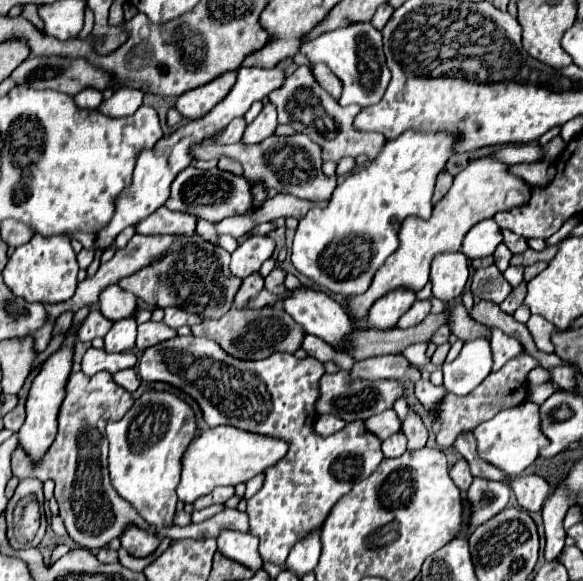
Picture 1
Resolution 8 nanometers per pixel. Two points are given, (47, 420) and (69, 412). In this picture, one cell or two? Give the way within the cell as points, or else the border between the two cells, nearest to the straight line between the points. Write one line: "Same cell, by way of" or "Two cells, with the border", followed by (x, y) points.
Two cells, with the border (40, 459), (44, 458), (44, 455), (47, 454), (52, 443), (55, 441), (58, 432), (59, 408), (65, 399), (65, 386), (71, 373)

